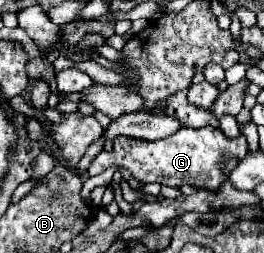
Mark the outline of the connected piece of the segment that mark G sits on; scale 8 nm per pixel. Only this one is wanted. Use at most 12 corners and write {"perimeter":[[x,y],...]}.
{"perimeter":[[182,127],[170,139],[114,139],[88,175],[124,167],[140,183],[218,189],[218,161],[244,135]]}

